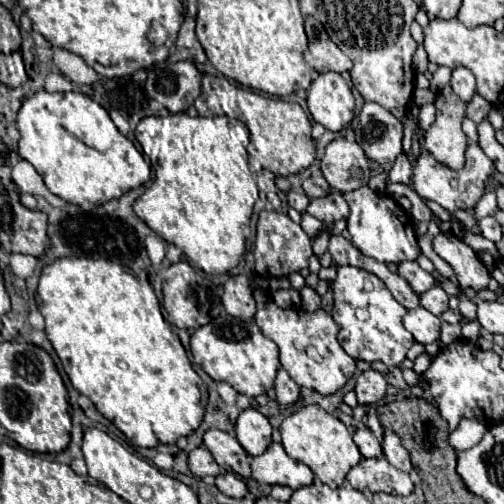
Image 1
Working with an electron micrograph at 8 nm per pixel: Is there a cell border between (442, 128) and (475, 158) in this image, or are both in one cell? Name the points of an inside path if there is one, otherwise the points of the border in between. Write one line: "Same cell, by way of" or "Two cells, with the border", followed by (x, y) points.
Two cells, with the border (422, 146), (438, 162), (453, 169), (460, 169), (464, 167), (466, 148), (469, 143)

